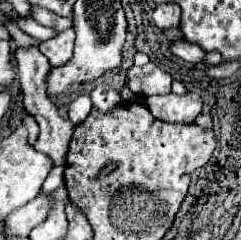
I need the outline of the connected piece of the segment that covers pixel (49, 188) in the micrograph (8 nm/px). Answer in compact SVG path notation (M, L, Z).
M64 166L54 167L42 185L40 193L48 194L58 187L64 186Z

